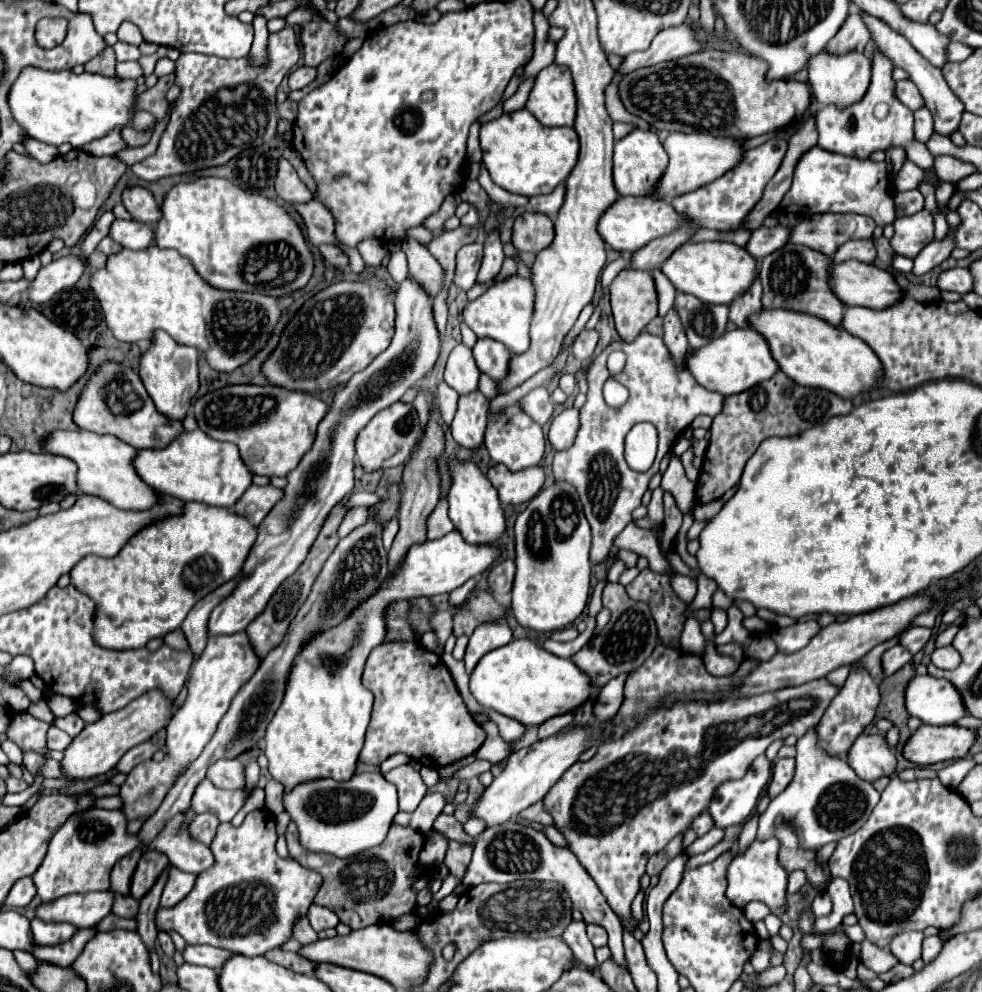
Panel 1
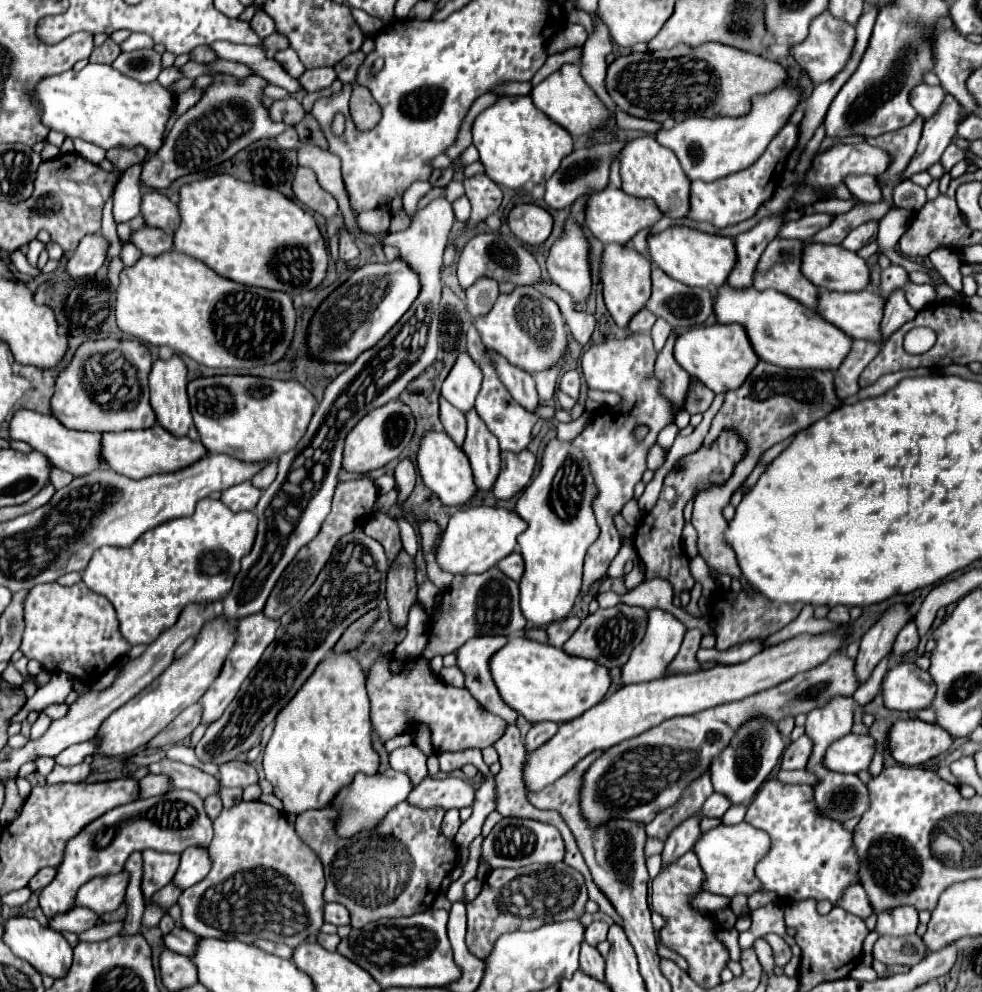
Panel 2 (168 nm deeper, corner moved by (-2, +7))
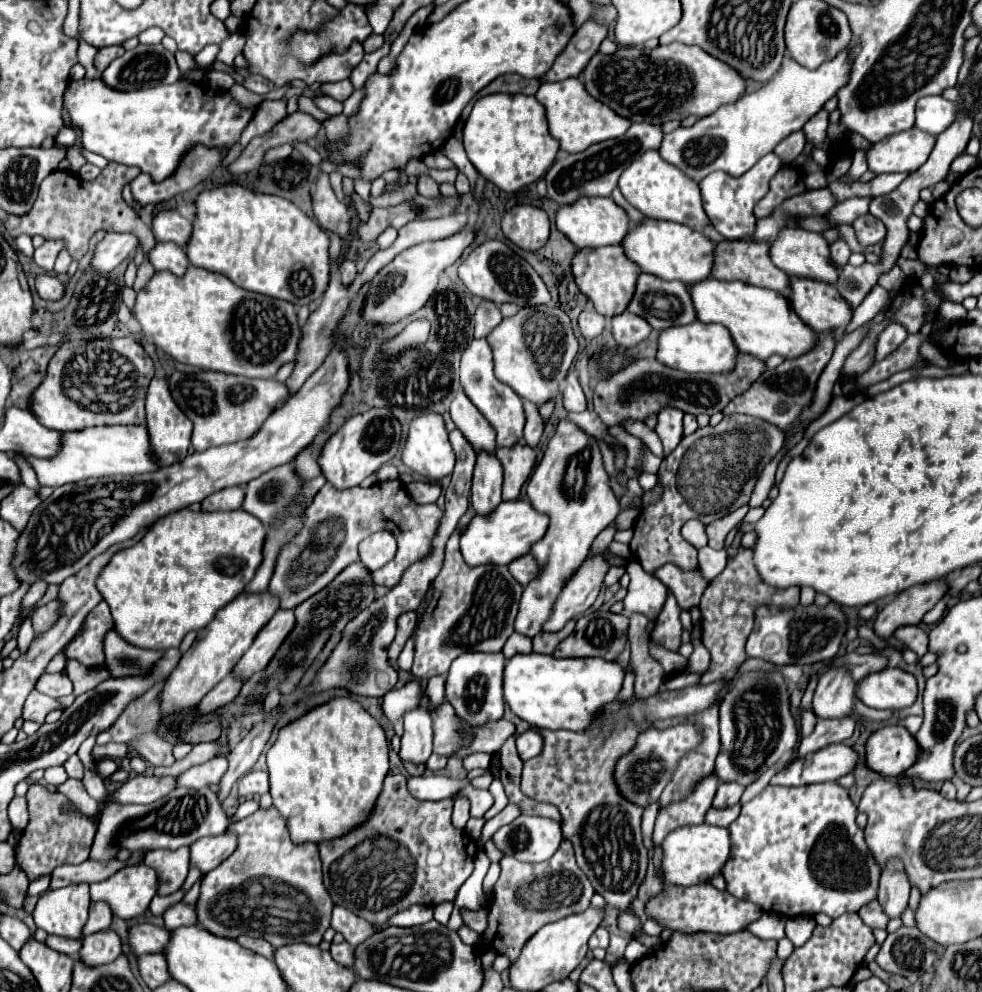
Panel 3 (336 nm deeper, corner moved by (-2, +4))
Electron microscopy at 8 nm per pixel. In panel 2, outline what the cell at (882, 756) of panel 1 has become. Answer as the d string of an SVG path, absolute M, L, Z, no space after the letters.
M848 733L826 751L824 765L838 773L860 773L868 771L874 753L876 741L870 735Z

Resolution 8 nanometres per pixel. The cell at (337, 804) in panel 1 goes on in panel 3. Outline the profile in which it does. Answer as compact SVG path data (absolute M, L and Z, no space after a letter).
M424 774L418 778L408 778L408 790L414 798L420 800L444 800L454 798L468 780L454 780L440 774Z

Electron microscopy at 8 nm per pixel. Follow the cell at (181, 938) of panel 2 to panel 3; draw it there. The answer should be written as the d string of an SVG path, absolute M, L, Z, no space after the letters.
M134 924L128 930L128 946L138 956L148 952L162 952L168 944L168 938L170 932L154 924Z

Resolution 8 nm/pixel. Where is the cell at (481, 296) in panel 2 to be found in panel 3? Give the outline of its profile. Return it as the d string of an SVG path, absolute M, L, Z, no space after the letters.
M482 300L474 314L474 322L476 322L474 338L486 338L488 332L492 332L492 328L496 328L496 324L500 324L500 320L502 320L500 308L494 302Z

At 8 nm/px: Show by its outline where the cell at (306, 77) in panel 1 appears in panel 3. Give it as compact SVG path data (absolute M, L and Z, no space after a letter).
M342 80L342 82L334 82L334 84L324 84L324 86L320 86L320 90L322 90L324 94L336 98L338 102L344 102L344 100L352 94L354 86L352 86L350 80Z

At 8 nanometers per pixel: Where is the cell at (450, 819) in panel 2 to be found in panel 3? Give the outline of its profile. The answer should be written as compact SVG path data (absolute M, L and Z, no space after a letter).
M456 796L454 798L454 814L452 814L452 824L456 828L464 828L470 818L470 804L466 796Z

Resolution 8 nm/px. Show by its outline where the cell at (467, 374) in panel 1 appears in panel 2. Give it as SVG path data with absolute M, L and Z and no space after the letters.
M460 353L456 365L452 367L452 371L448 373L442 385L442 395L452 405L456 405L462 413L466 413L468 409L474 407L474 399L480 391L480 381L482 381L482 373L476 361L472 361L468 353Z

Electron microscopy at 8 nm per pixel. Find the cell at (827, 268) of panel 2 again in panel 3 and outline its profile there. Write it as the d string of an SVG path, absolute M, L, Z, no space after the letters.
M786 226L786 228L780 230L778 240L770 242L770 258L786 274L822 280L822 282L828 282L828 284L836 284L838 274L840 274L838 266L828 256L828 246L826 246L824 236L816 234L816 232L808 232L800 226Z

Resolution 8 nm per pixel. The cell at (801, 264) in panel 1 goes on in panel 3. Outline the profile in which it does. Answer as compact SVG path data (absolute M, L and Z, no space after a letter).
M742 238L742 240L734 240L734 242L728 242L728 240L718 242L716 244L716 264L712 266L712 278L742 280L746 284L772 288L782 294L786 294L786 290L788 290L788 274L772 264L772 260L768 256L768 244L762 240L754 240L754 238Z

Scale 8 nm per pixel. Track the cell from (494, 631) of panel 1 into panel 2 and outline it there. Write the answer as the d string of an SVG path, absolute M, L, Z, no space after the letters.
M472 637L472 641L466 641L456 651L456 655L458 667L466 677L466 689L472 693L472 697L480 701L486 711L502 717L506 723L516 723L518 713L504 705L488 669L488 659L492 653L496 653L506 643L508 637Z

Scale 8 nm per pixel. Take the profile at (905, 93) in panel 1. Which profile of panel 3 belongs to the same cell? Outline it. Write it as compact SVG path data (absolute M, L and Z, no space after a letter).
M926 96L916 104L916 126L928 134L938 136L956 120L958 114L962 114L962 108L948 102L946 98Z

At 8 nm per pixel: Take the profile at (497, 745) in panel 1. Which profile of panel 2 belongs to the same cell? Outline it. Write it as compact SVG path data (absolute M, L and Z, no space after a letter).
M508 725L506 731L504 731L504 737L500 737L500 741L496 741L496 745L492 745L492 747L498 751L498 755L500 755L500 765L502 765L500 773L494 777L494 779L496 779L496 811L498 811L502 817L524 817L524 819L536 819L536 821L554 825L554 827L560 831L560 835L562 835L562 839L564 839L564 843L566 843L566 857L564 857L564 861L566 861L570 867L574 867L576 871L580 871L580 873L584 875L586 889L588 889L588 897L590 897L592 901L596 901L598 907L600 907L600 911L606 913L606 915L610 915L610 917L614 919L614 923L622 925L620 915L612 909L612 905L608 905L608 899L600 893L600 889L596 889L596 885L594 885L594 881L592 881L592 875L588 873L588 865L584 865L584 859L580 857L580 849L578 849L578 845L576 845L576 839L572 837L570 829L564 825L564 821L560 819L560 815L558 815L556 811L534 809L534 805L528 803L526 793L524 793L524 783L522 783L522 765L524 765L524 759L526 759L526 747L524 747L524 743L522 743L522 737L520 737L518 727L516 727L516 725Z

